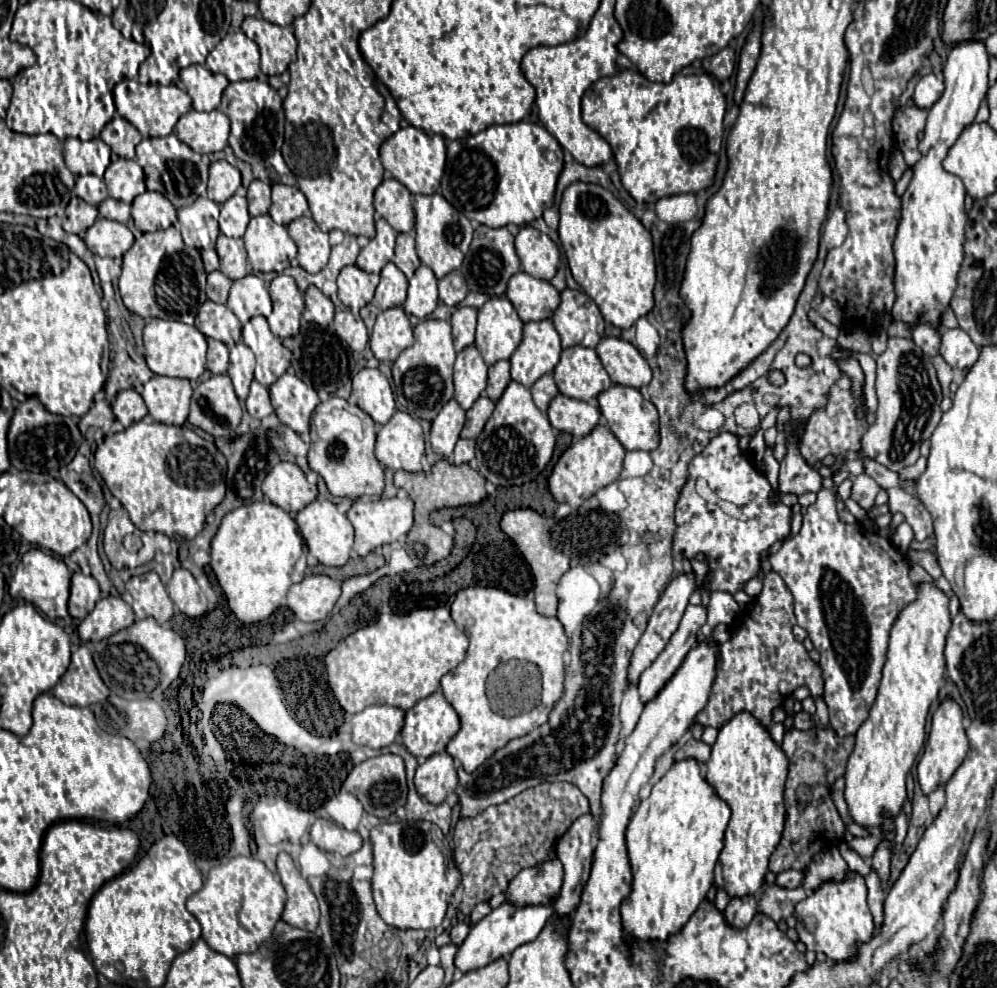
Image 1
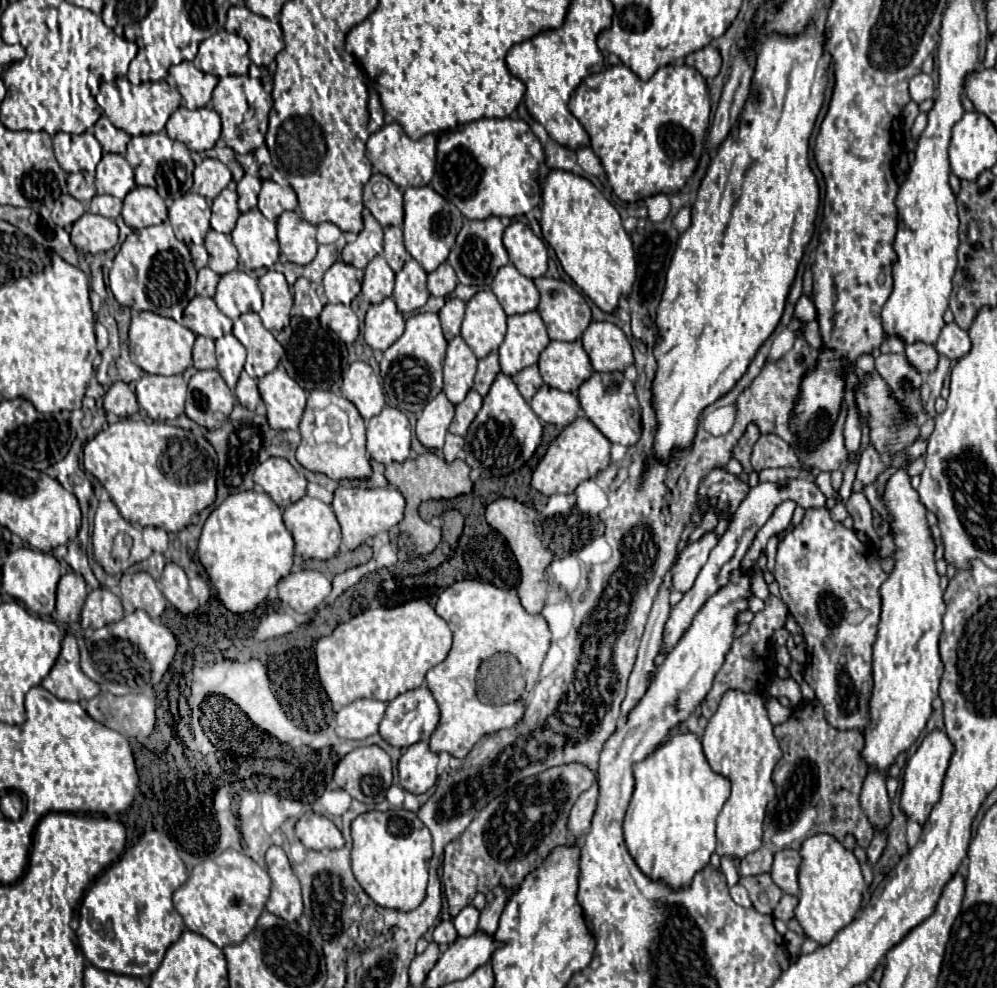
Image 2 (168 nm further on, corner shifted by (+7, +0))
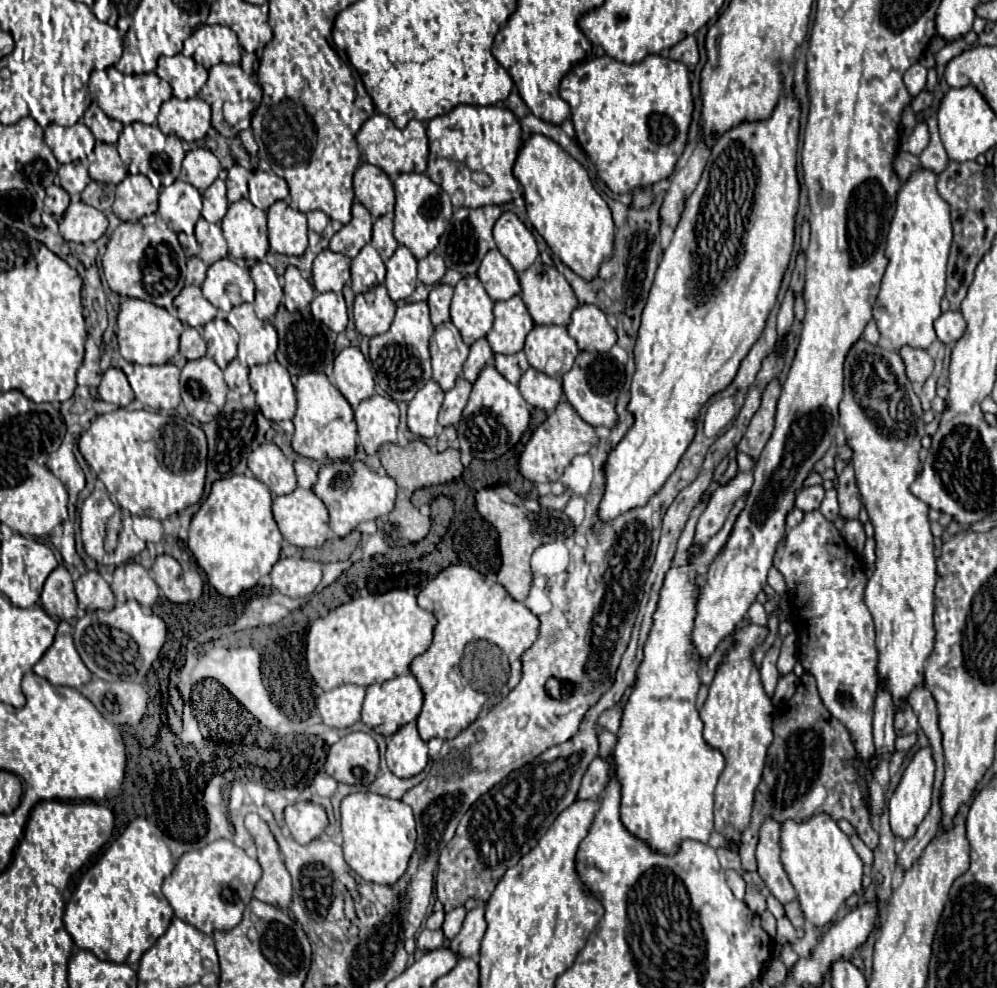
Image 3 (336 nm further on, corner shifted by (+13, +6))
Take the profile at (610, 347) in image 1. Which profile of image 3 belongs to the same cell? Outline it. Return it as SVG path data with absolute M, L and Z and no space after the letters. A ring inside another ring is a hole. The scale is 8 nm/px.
M582 304L572 312L568 334L578 342L580 350L588 350L588 352L608 352L616 344L616 330L608 324L606 314L592 304Z

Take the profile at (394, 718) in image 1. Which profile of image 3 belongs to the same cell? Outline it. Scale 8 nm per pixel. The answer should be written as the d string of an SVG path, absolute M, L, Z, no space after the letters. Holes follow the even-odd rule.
M344 684L330 692L322 692L316 706L324 724L338 730L354 726L360 720L364 694L366 688L356 684Z

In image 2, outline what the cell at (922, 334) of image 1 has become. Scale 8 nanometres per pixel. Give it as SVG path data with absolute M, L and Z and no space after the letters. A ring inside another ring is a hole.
M908 344L906 346L906 360L920 372L920 374L928 374L932 370L936 370L938 366L938 352L934 346L930 344Z

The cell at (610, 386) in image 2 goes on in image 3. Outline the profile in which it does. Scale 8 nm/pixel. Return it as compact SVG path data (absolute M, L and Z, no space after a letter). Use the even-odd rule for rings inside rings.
M580 352L574 368L564 374L564 394L568 402L574 406L574 410L584 418L590 426L604 426L612 428L616 426L616 398L624 382L624 368L618 366L618 362L608 354L590 354Z

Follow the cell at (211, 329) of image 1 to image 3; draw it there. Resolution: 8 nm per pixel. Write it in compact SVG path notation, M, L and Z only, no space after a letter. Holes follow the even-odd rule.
M186 286L174 298L174 306L178 310L178 318L182 320L182 324L192 328L200 328L212 322L212 318L216 318L218 314L218 310L202 296L202 290L198 286Z

